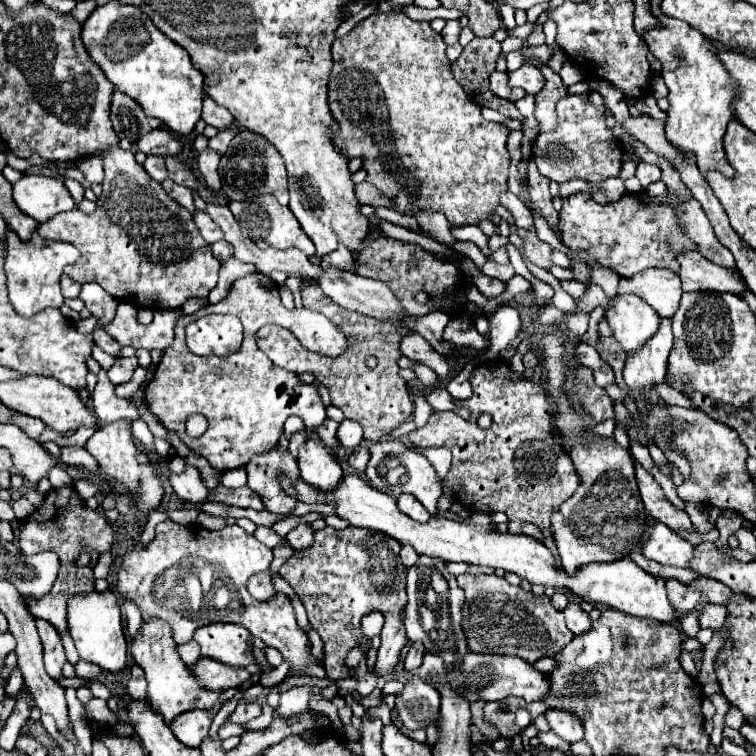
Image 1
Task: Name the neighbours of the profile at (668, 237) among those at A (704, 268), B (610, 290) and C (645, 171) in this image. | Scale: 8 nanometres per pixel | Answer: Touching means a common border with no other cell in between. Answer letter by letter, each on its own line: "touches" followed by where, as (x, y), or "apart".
A: touches (676, 257)
B: touches (608, 268)
C: touches (661, 172)

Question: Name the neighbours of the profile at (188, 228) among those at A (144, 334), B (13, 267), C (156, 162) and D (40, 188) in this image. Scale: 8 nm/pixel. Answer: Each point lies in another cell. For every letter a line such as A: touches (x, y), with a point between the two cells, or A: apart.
A: touches (167, 308)
B: touches (61, 240)
C: touches (151, 176)
D: touches (56, 215)

